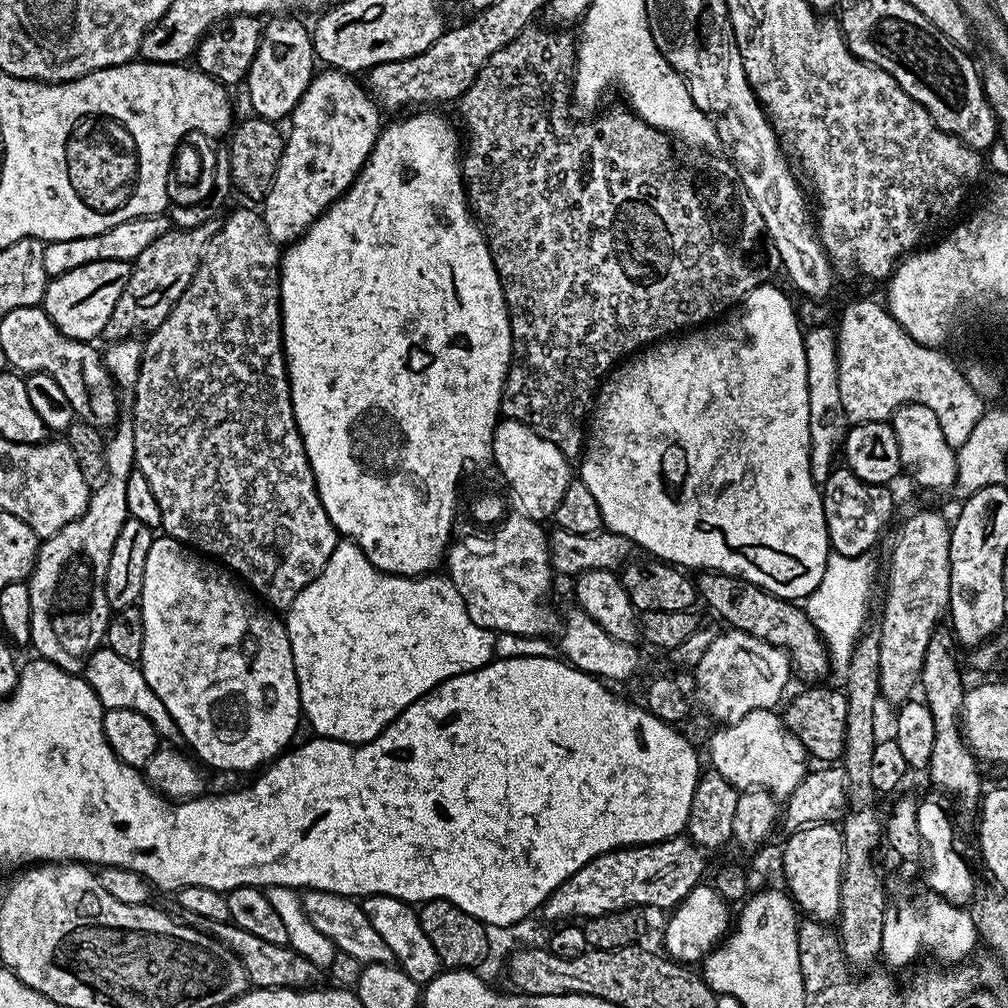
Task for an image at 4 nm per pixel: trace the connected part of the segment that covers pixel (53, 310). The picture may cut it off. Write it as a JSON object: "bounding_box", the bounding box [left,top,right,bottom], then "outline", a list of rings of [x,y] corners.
{"bounding_box":[42,260,133,341],"outline":[[[103,260],[102,262],[90,262],[78,266],[78,270],[70,270],[61,276],[51,277],[48,281],[48,289],[44,295],[42,305],[45,314],[58,326],[58,330],[75,340],[95,341],[101,335],[110,318],[114,314],[114,306],[118,306],[118,298],[122,298],[122,290],[130,282],[130,274],[133,265],[126,260]]]}

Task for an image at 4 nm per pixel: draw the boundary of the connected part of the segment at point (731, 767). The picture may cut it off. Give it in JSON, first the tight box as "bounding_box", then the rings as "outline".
{"bounding_box":[708,708,810,798],"outline":[[[759,708],[740,720],[720,726],[708,740],[711,767],[738,790],[765,788],[777,798],[786,798],[802,782],[810,757],[802,742],[784,725],[781,713]]]}

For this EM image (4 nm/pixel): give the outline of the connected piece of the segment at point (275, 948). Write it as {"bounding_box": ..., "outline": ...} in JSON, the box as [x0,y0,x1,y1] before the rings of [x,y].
{"bounding_box":[183,913,322,989],"outline":[[[183,913],[183,923],[189,924],[200,932],[206,932],[218,942],[222,942],[242,962],[242,966],[248,975],[248,983],[252,988],[298,988],[306,989],[313,987],[316,980],[322,976],[321,969],[310,962],[298,950],[294,950],[288,944],[275,944],[265,942],[262,938],[254,938],[254,934],[246,934],[246,930],[237,928],[228,920],[222,922],[210,922],[210,918],[198,918],[198,914]]]}

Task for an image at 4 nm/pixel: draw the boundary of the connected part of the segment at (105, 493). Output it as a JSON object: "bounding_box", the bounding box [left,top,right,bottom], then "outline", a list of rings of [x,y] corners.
{"bounding_box":[26,423,136,674],"outline":[[[131,423],[122,424],[111,433],[113,436],[107,437],[104,450],[106,475],[97,483],[101,483],[97,488],[95,485],[91,489],[86,510],[77,520],[62,526],[58,534],[47,537],[41,543],[36,555],[36,567],[32,569],[32,574],[26,581],[30,590],[31,647],[36,648],[35,655],[73,674],[79,673],[88,663],[88,657],[105,643],[108,622],[114,611],[108,605],[106,596],[106,570],[110,566],[110,554],[114,550],[114,542],[118,542],[118,530],[122,530],[122,526],[130,519],[126,506],[126,482],[136,463]]]}

